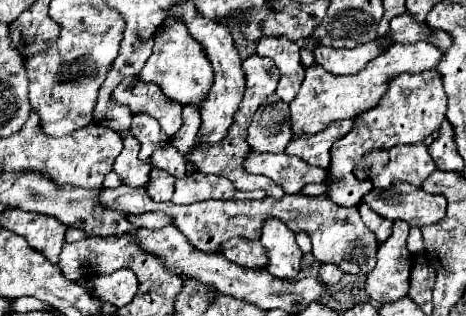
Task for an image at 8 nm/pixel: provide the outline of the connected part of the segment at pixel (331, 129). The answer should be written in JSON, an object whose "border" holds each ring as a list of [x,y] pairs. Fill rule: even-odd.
{"border":[[[347,118],[343,122],[331,122],[331,126],[327,126],[319,134],[295,136],[289,142],[289,146],[285,148],[285,152],[293,154],[293,156],[299,156],[309,166],[327,168],[329,166],[329,150],[331,150],[331,146],[335,144],[335,140],[345,136],[345,132],[351,130],[353,122],[355,122],[355,118]]]}

